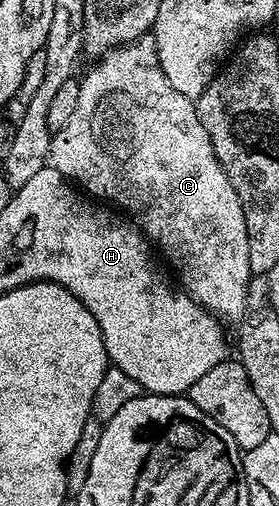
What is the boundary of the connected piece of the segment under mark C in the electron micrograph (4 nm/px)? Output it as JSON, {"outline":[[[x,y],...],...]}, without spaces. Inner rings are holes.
{"outline":[[[154,36],[139,37],[127,45],[118,46],[102,54],[96,61],[99,62],[79,81],[81,99],[77,99],[77,108],[69,119],[69,124],[66,127],[61,127],[61,131],[54,133],[51,138],[50,168],[55,169],[61,176],[78,186],[84,194],[90,195],[100,202],[110,203],[122,210],[134,224],[142,229],[143,236],[158,250],[161,257],[161,252],[163,252],[164,258],[162,257],[162,260],[164,262],[167,260],[180,273],[178,284],[198,305],[203,306],[204,309],[214,313],[220,319],[226,319],[226,317],[242,318],[243,308],[247,302],[247,288],[253,276],[249,267],[249,235],[245,227],[245,211],[241,207],[241,199],[237,195],[237,191],[233,191],[233,183],[229,183],[229,179],[213,151],[209,131],[205,131],[205,127],[201,127],[201,119],[195,110],[195,101],[181,95],[181,91],[175,90],[169,84],[169,79],[165,79],[165,71],[161,71],[161,59],[157,55]]]}

